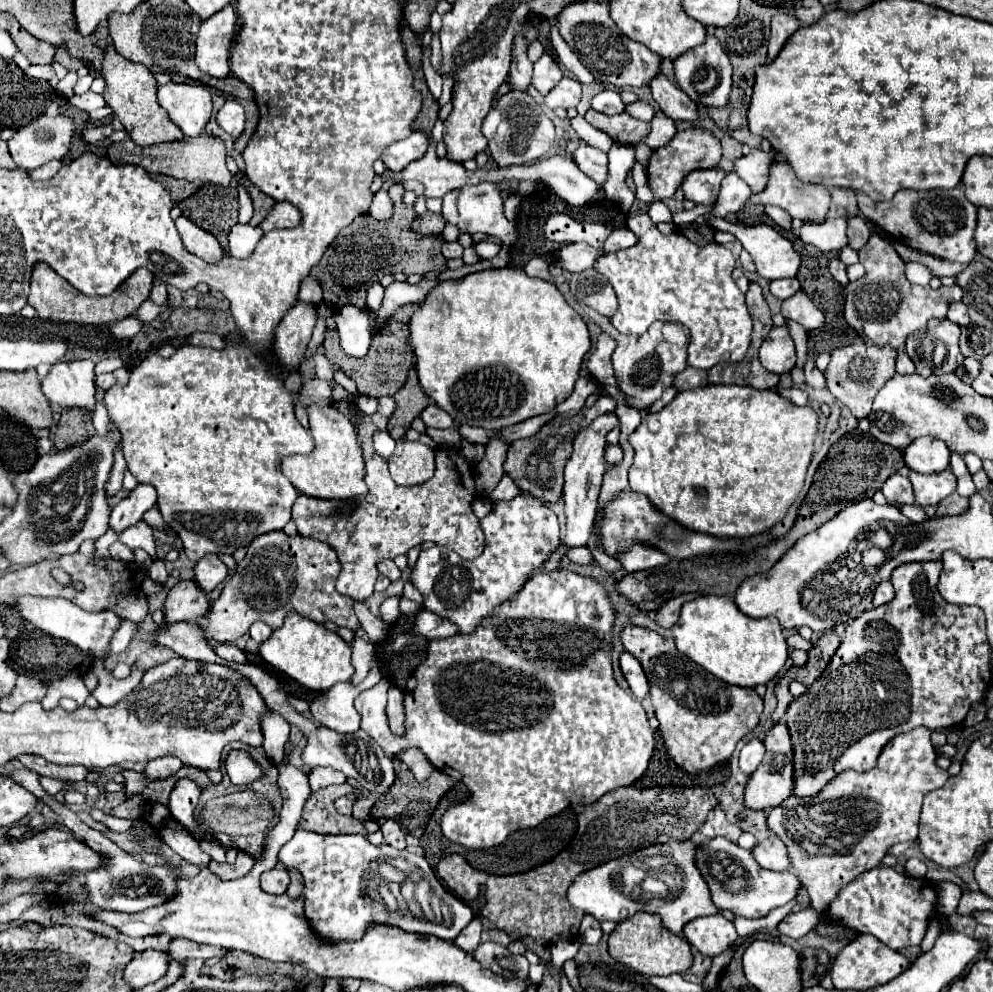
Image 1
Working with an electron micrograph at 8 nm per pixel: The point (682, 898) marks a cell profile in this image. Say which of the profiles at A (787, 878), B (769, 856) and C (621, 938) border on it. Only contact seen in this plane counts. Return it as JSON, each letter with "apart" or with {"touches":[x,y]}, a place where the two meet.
{"A":{"touches":[704,879]},"B":"apart","C":{"touches":[654,913]}}

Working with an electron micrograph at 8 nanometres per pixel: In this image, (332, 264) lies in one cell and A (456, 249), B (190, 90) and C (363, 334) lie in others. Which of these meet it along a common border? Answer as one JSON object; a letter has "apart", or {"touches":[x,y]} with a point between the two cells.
{"A":{"touches":[441,250]},"B":"apart","C":{"touches":[354,305]}}

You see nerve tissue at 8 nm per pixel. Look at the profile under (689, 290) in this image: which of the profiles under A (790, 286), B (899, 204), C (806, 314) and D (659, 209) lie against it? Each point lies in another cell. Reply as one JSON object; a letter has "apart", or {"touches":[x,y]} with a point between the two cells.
{"A":"apart","B":"apart","C":"apart","D":{"touches":[651,219]}}

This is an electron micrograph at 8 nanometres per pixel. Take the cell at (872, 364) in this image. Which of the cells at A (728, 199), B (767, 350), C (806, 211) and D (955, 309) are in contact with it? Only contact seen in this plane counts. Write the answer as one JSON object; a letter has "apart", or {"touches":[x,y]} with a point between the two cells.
{"A":"apart","B":"apart","C":"apart","D":"apart"}

